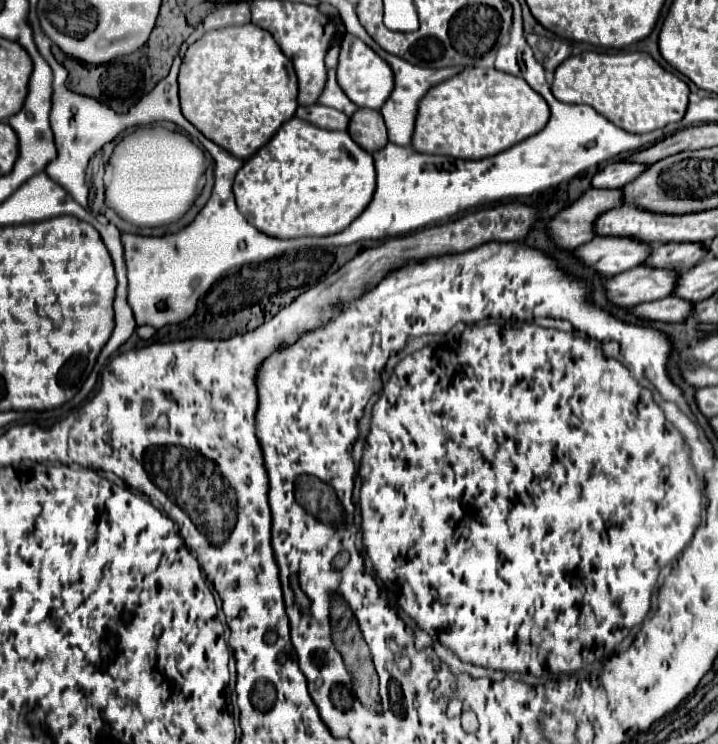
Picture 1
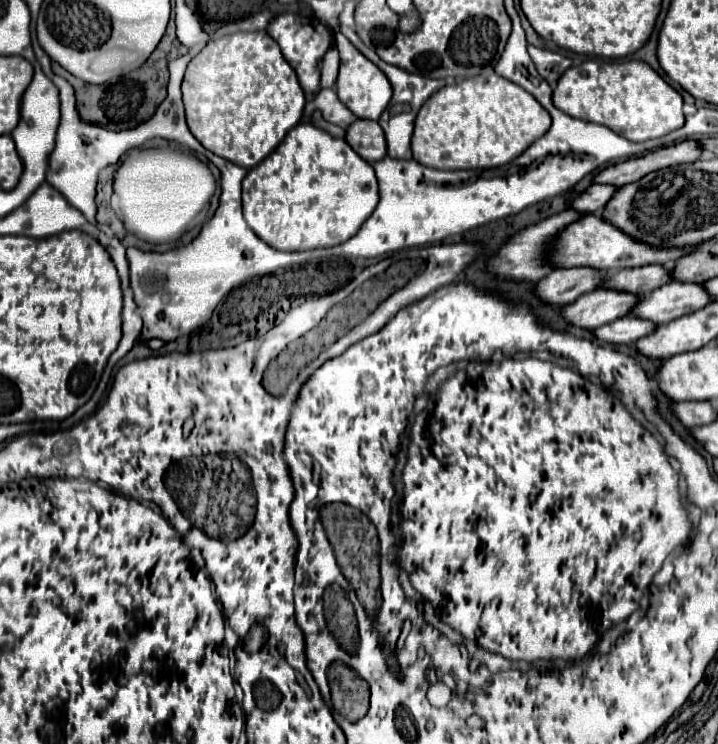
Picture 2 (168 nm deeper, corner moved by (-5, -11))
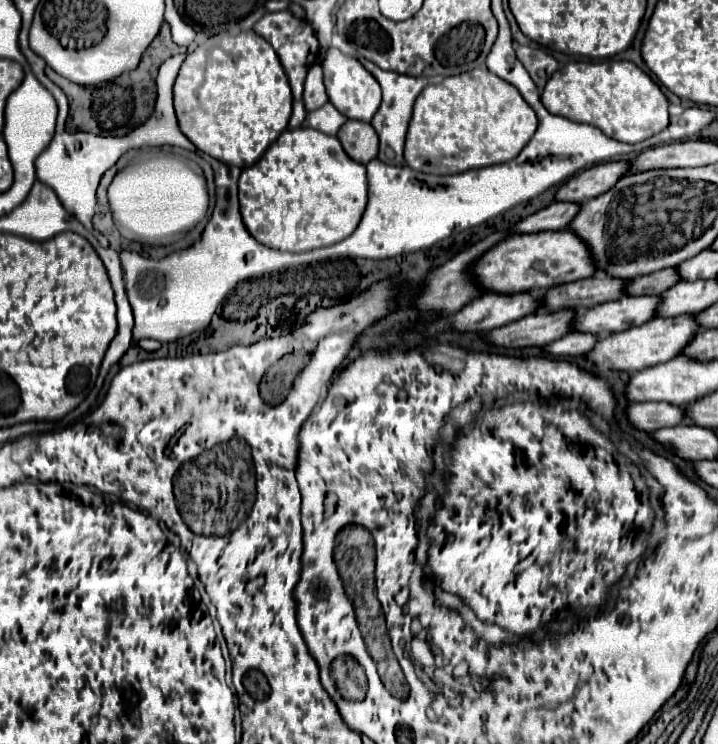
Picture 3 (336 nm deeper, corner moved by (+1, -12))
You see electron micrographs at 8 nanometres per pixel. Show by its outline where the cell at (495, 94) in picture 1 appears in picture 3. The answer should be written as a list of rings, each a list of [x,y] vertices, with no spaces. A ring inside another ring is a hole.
[[[476,70],[468,76],[444,78],[440,84],[430,84],[414,102],[414,114],[406,134],[404,158],[412,170],[426,174],[460,174],[472,168],[484,168],[492,164],[502,164],[520,154],[538,128],[538,118],[528,102],[522,100],[520,92],[494,76],[488,70]]]

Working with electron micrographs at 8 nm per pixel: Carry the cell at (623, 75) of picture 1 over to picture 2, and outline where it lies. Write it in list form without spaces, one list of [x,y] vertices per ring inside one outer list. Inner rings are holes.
[[[588,59],[564,71],[552,95],[554,107],[570,117],[606,125],[630,141],[664,137],[684,125],[682,97],[644,61]]]

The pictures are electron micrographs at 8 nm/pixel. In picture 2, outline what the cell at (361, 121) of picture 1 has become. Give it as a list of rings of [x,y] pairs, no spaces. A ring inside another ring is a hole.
[[[356,119],[348,129],[346,129],[346,143],[368,163],[380,161],[386,157],[386,139],[384,131],[376,121],[370,119]]]

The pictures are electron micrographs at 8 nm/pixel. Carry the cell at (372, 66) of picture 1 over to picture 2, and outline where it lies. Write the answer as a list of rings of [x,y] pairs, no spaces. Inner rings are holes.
[[[342,33],[336,35],[336,47],[340,51],[340,71],[338,71],[338,79],[336,79],[338,99],[356,117],[378,121],[378,117],[382,115],[382,111],[386,109],[386,105],[390,103],[390,97],[392,97],[392,87],[390,87],[386,75],[382,75],[382,71],[378,71],[378,67],[372,61],[368,61]]]

